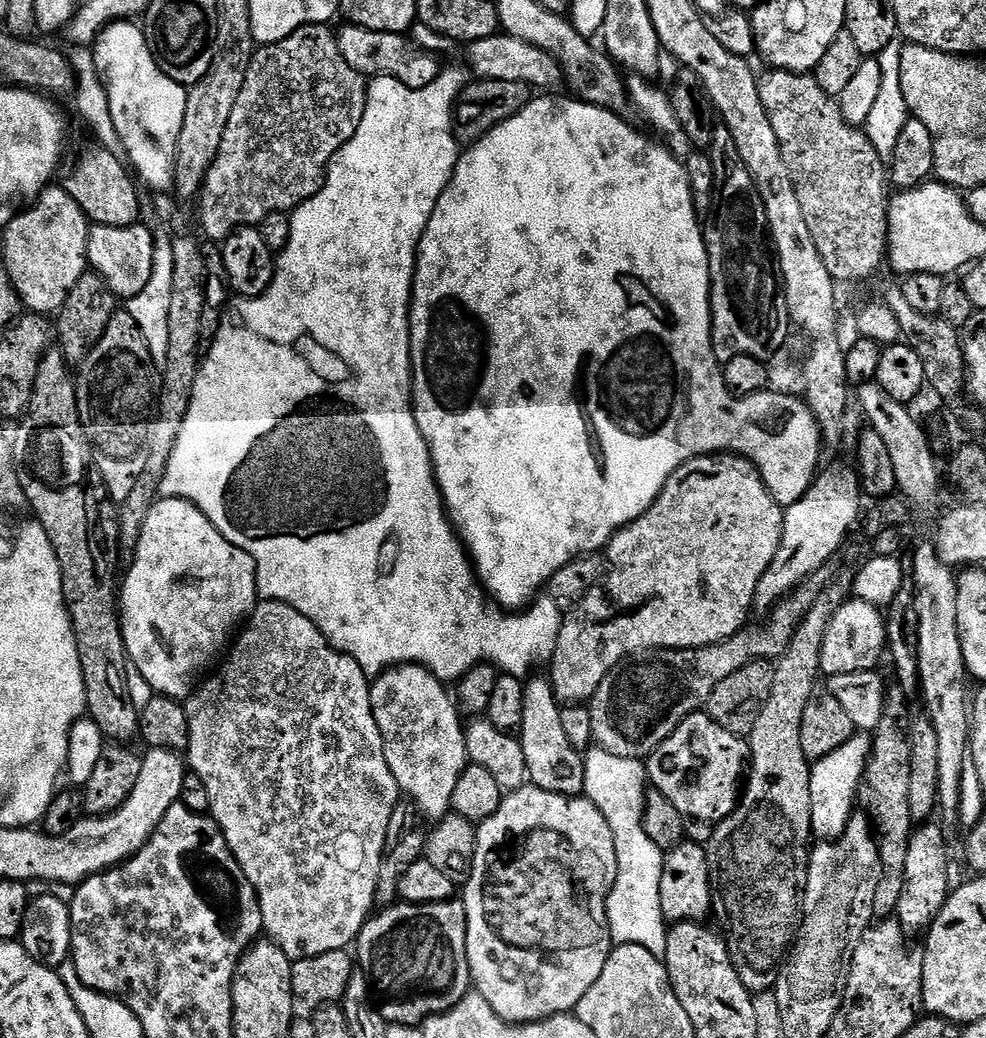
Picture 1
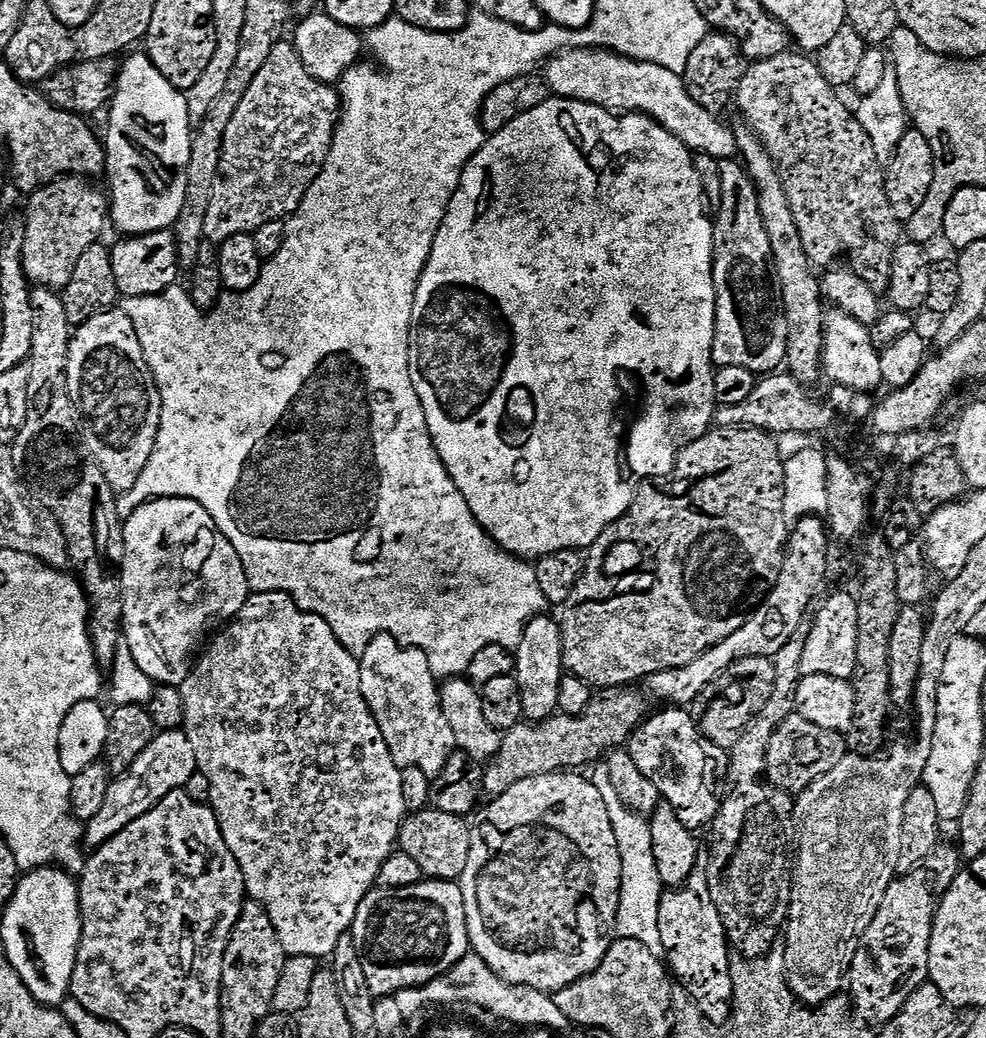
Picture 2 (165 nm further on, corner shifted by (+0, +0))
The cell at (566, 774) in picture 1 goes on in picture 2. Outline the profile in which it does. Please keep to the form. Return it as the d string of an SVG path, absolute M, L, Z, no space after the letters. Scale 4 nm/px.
M548 614L535 616L526 626L514 655L516 658L514 675L522 700L523 719L528 722L547 720L557 711L559 686L564 668L559 623L553 617L551 620Z

